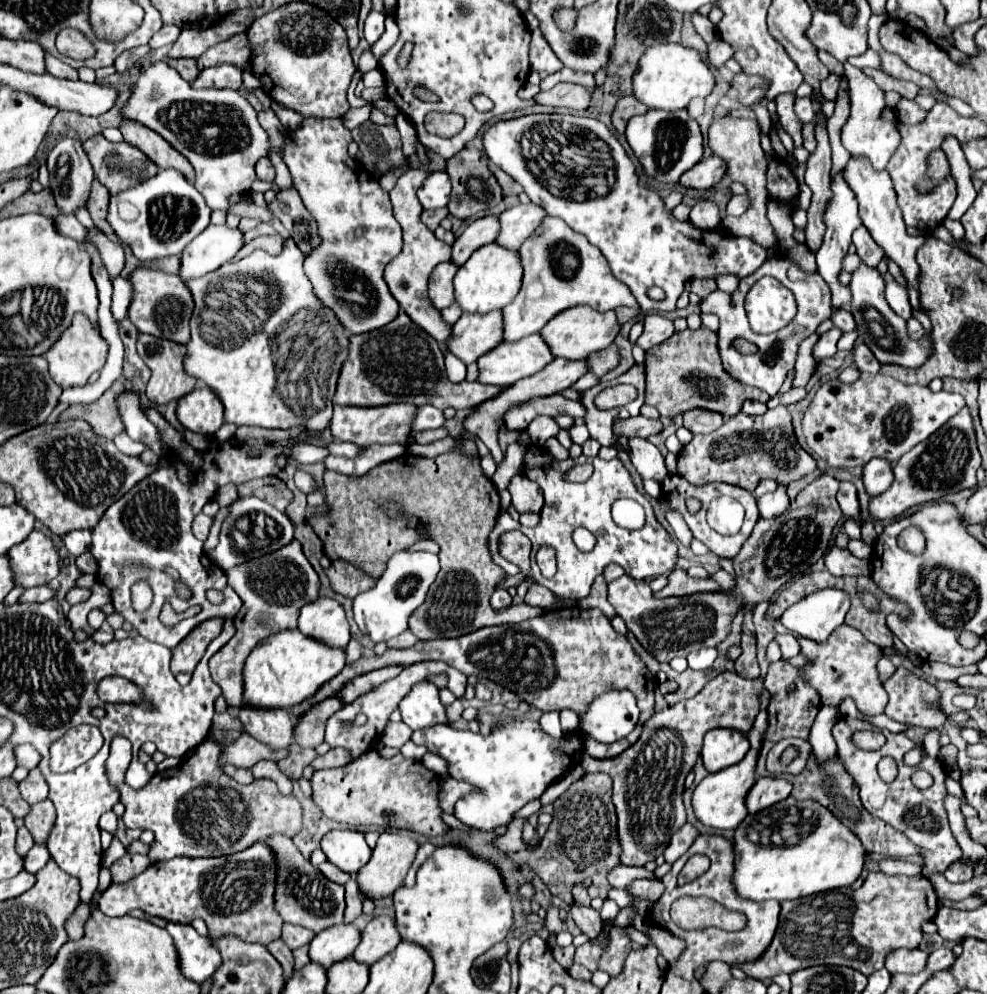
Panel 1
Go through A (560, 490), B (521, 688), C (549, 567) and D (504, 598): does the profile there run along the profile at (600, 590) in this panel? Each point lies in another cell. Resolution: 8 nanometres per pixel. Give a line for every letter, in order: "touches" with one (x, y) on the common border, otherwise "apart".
A: touches (589, 588)
B: touches (594, 608)
C: apart
D: apart

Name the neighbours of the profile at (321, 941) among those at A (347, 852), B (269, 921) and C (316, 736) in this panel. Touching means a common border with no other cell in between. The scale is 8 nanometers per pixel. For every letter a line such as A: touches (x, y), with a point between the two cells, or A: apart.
A: apart
B: apart
C: apart

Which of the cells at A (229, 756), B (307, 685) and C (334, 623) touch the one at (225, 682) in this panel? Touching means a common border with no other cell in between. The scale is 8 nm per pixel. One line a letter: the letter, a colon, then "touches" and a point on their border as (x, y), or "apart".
A: apart
B: touches (250, 652)
C: touches (301, 608)

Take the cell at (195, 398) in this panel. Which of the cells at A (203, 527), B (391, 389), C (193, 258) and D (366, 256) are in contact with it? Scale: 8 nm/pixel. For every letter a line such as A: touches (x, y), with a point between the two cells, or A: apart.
A: apart
B: apart
C: apart
D: apart

